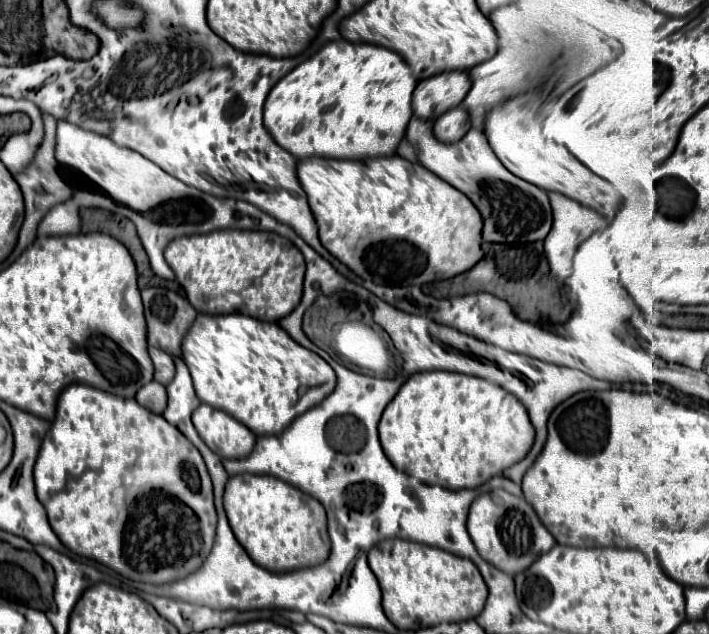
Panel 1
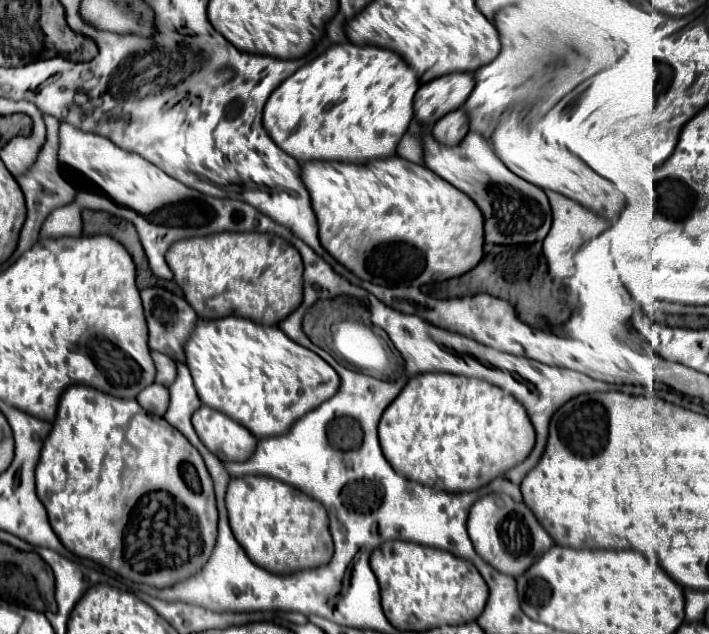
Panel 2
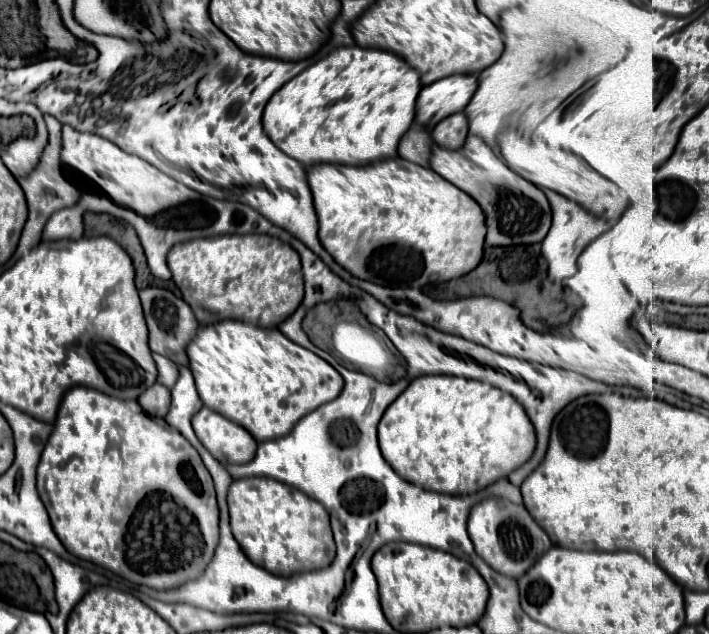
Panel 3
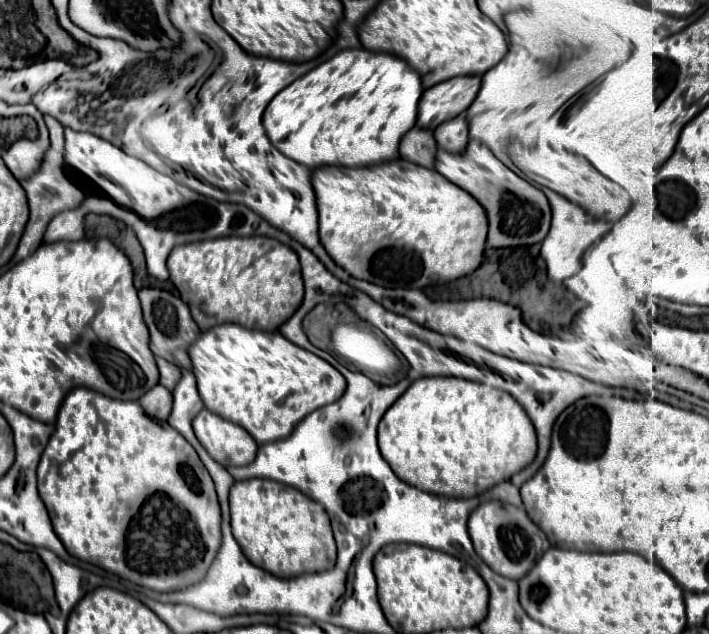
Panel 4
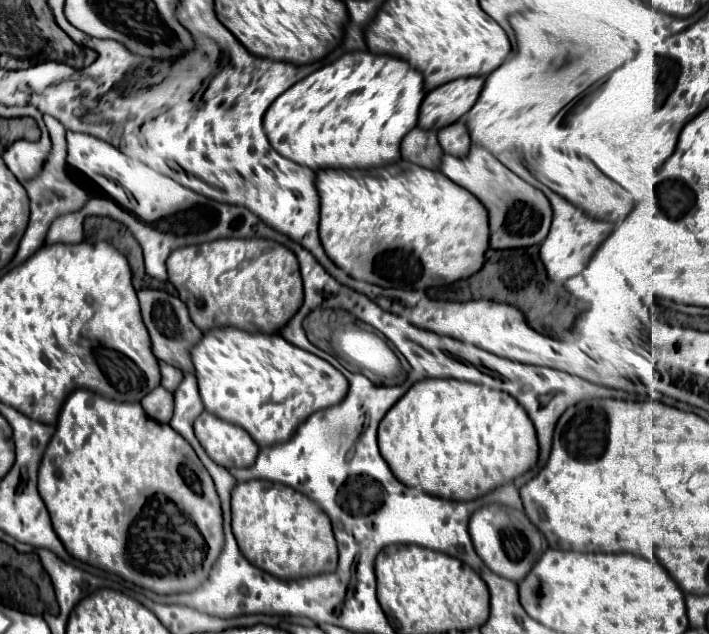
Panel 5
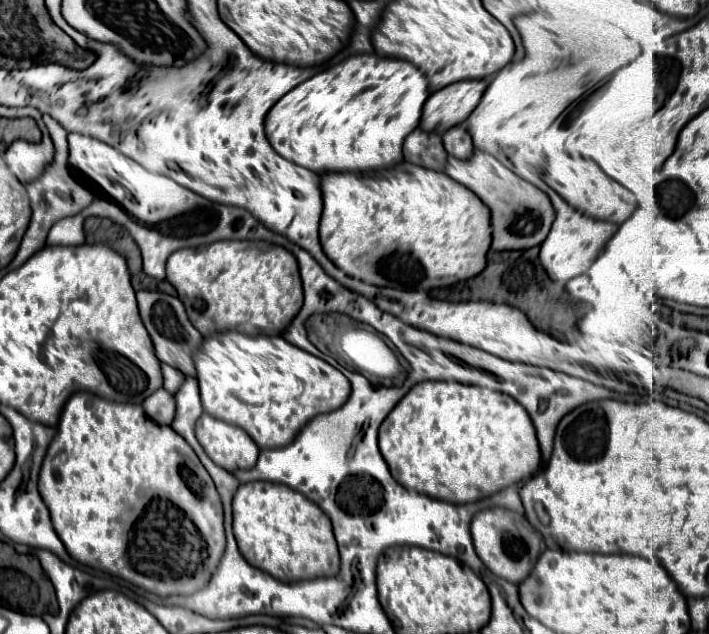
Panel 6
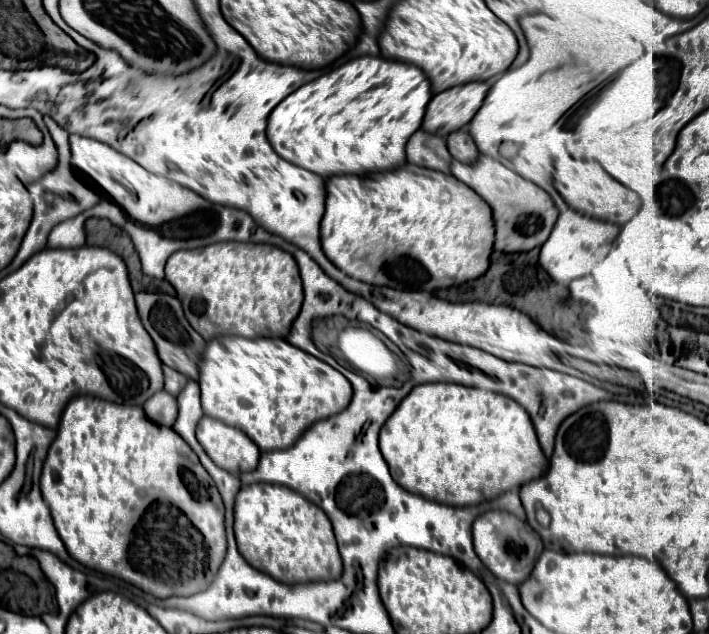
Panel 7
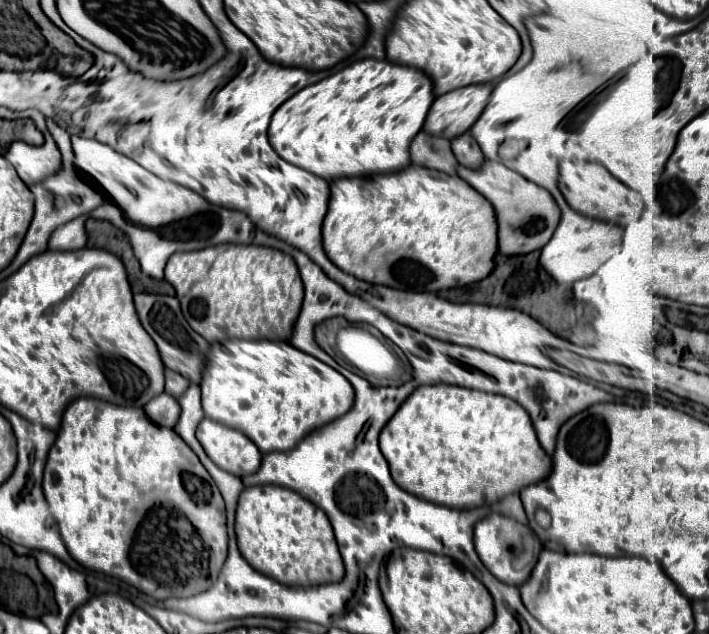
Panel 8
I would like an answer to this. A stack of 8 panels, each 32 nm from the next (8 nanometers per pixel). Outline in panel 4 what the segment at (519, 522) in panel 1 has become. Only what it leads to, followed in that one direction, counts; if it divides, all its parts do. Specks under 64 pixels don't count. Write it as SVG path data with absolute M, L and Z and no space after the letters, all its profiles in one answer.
M502 502L480 504L468 520L468 532L474 542L476 554L500 576L520 580L528 574L528 568L542 556L542 548L550 548L546 534L528 518L524 508L516 508Z

